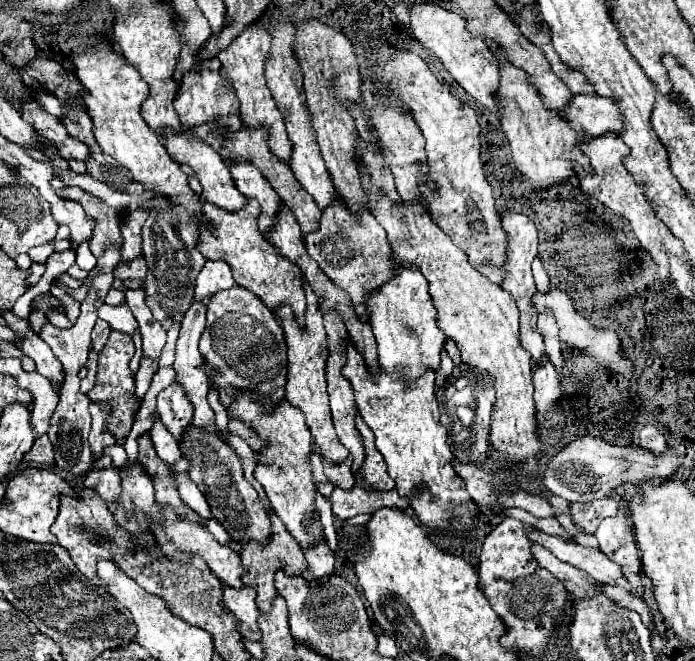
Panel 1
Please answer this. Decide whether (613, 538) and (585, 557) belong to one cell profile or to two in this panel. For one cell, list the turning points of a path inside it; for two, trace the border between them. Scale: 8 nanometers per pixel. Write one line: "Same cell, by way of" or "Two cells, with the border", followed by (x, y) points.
Two cells, with the border (599, 547), (605, 556), (608, 556), (615, 564), (620, 566), (622, 577), (629, 581), (629, 592)

